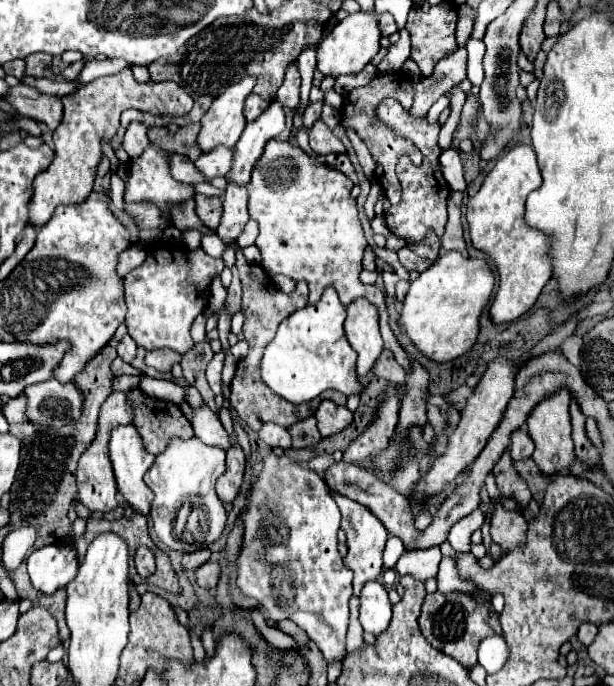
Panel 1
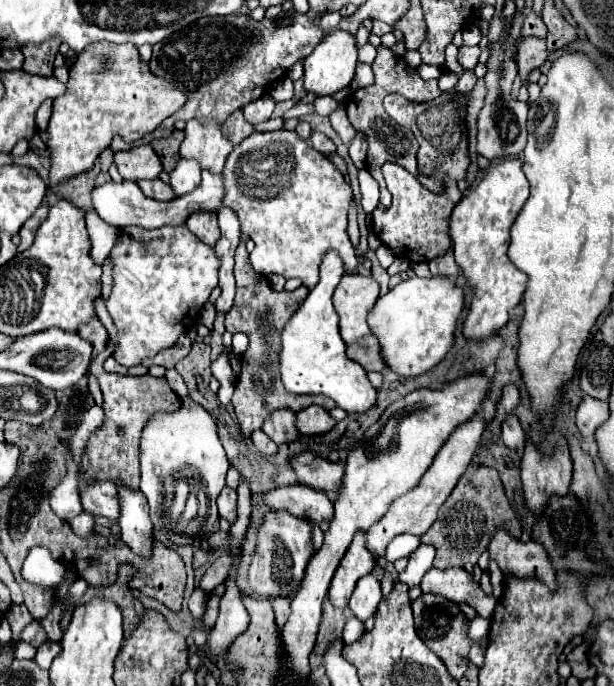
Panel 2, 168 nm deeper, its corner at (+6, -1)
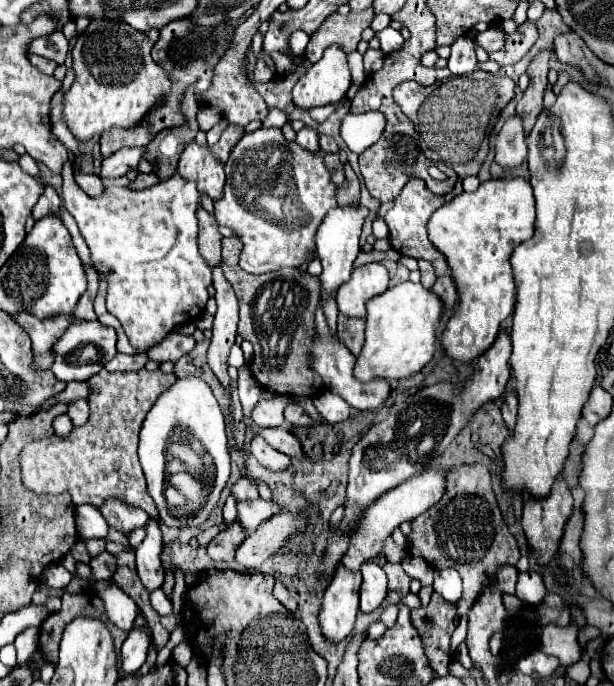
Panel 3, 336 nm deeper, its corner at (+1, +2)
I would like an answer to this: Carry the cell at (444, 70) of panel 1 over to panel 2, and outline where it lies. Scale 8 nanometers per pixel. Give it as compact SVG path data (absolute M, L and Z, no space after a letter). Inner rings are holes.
M463 46L459 48L459 64L463 68L475 68L475 64L479 62L479 54L481 46Z

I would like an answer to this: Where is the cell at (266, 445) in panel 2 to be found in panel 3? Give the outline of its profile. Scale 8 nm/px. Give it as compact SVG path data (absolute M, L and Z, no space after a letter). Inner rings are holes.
M256 435L252 441L250 441L250 453L266 467L274 469L274 471L282 471L290 465L290 457L276 451L274 447L270 447L260 435Z

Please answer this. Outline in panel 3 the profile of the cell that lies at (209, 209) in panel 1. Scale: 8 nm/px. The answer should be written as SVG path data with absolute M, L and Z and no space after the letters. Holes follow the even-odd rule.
M202 207L198 209L198 225L200 225L200 233L198 233L198 247L200 247L200 255L210 263L210 267L218 265L218 261L222 259L222 235L218 231L218 221L214 215L210 215L208 211L204 211Z

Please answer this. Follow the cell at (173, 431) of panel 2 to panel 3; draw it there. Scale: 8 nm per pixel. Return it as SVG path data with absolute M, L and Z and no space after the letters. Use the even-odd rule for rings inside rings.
M180 377L174 387L170 387L168 391L164 391L158 401L156 407L150 409L150 413L146 415L144 423L142 423L142 431L140 431L140 445L138 445L138 457L140 457L140 465L144 469L146 475L146 483L148 483L148 493L152 495L158 511L160 511L160 519L164 517L166 525L172 527L186 527L192 525L198 519L198 513L188 515L188 517L174 517L172 513L168 513L168 503L164 499L164 489L166 489L166 475L164 475L164 467L166 467L166 449L168 449L168 439L172 437L172 433L182 427L186 429L194 439L198 439L202 443L202 447L210 453L212 461L214 461L214 487L212 493L208 495L208 507L202 507L202 523L210 517L210 513L214 511L222 489L226 487L226 481L230 477L230 451L228 451L228 439L226 439L226 425L224 425L224 417L222 417L222 409L218 405L218 401L214 399L210 387L200 379L200 377Z

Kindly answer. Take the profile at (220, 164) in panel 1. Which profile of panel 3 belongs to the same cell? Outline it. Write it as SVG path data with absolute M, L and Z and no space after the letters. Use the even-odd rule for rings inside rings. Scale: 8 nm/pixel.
M66 159L62 167L64 177L64 207L76 219L82 237L92 253L92 263L96 271L108 275L108 295L106 307L108 311L122 323L130 345L136 353L146 353L150 347L158 345L170 331L180 325L194 323L206 309L208 301L208 287L212 285L212 269L202 259L198 251L198 221L196 209L198 203L198 189L196 183L190 179L182 179L178 173L170 179L144 189L132 191L128 187L108 187L102 197L88 197L74 181L72 175L72 161Z

